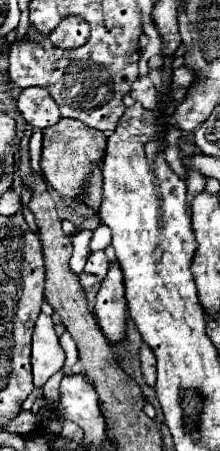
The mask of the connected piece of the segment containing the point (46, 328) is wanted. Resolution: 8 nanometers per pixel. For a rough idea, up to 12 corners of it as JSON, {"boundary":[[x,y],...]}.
{"boundary":[[40,314],[32,334],[34,386],[62,368],[52,318]]}

